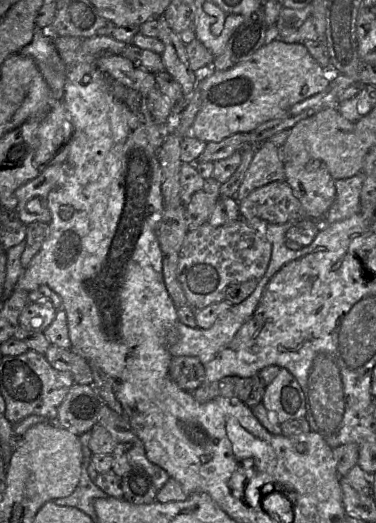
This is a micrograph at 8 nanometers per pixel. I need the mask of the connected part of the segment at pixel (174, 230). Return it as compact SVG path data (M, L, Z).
M183 203L175 207L165 205L162 220L158 226L158 241L162 251L162 273L165 286L176 308L189 306L177 279L178 255L187 232L185 205Z

